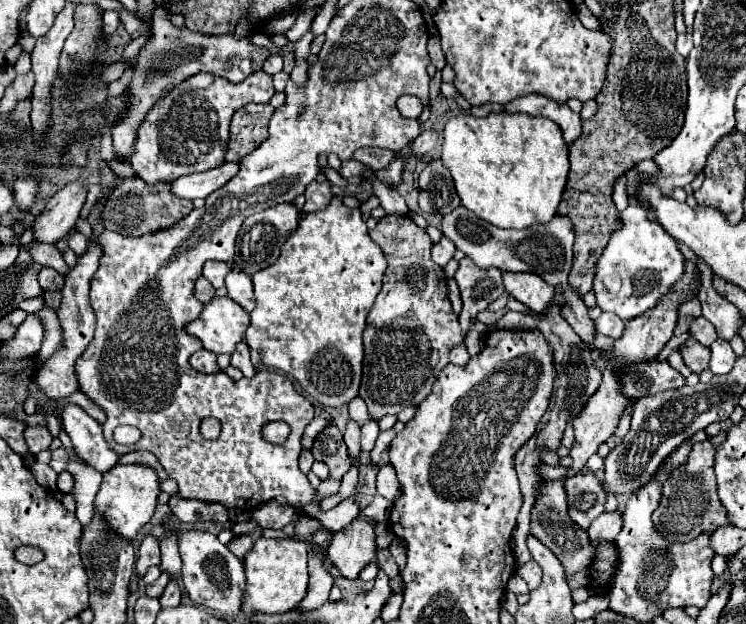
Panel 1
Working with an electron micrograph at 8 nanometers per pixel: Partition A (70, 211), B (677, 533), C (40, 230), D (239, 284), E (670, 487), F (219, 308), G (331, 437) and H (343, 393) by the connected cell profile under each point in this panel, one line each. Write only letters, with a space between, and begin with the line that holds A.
A C
B E
D
F
G
H

